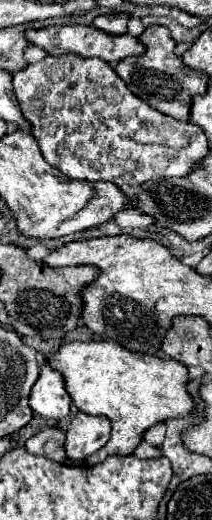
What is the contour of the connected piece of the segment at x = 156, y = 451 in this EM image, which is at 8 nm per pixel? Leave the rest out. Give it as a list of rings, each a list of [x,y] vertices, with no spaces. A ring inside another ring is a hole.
[[[143,442],[143,444],[139,444],[139,448],[135,448],[135,456],[139,456],[139,458],[155,458],[155,456],[161,456],[161,446],[157,448],[156,446],[151,446],[151,444],[147,444],[147,442]]]

